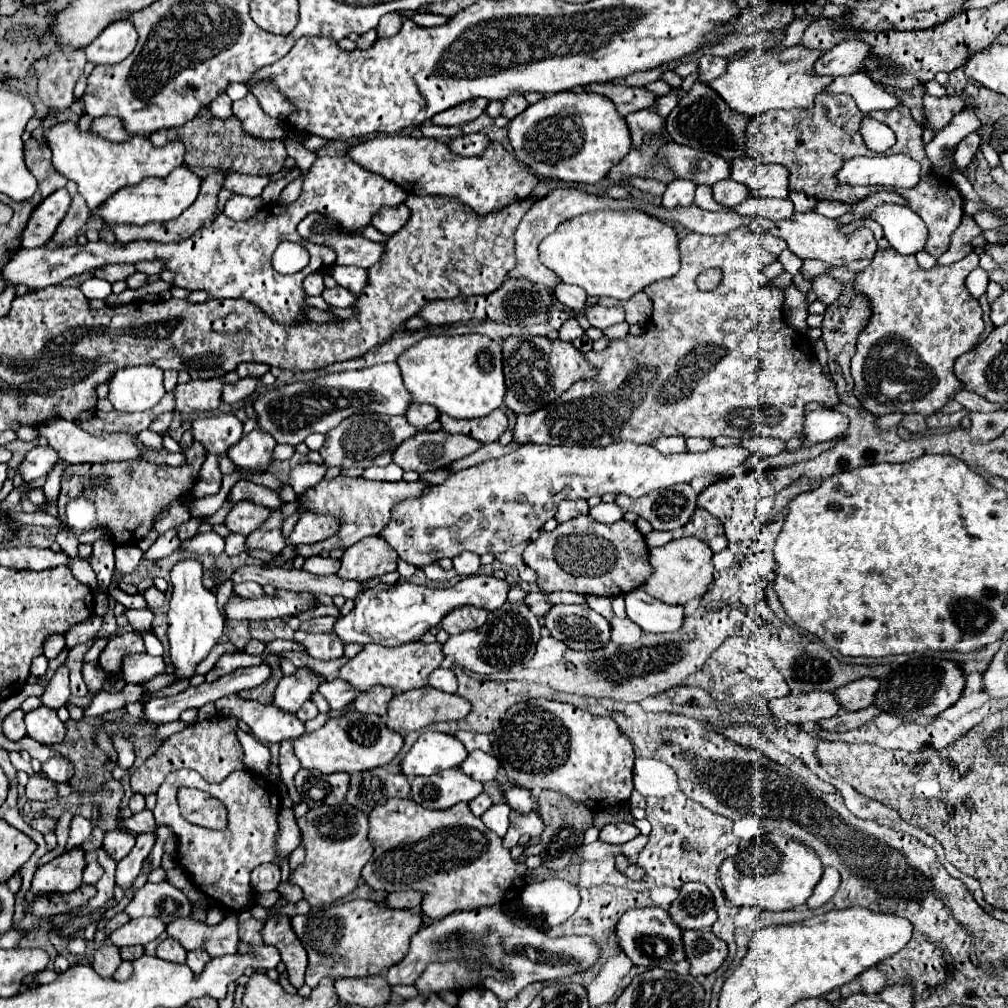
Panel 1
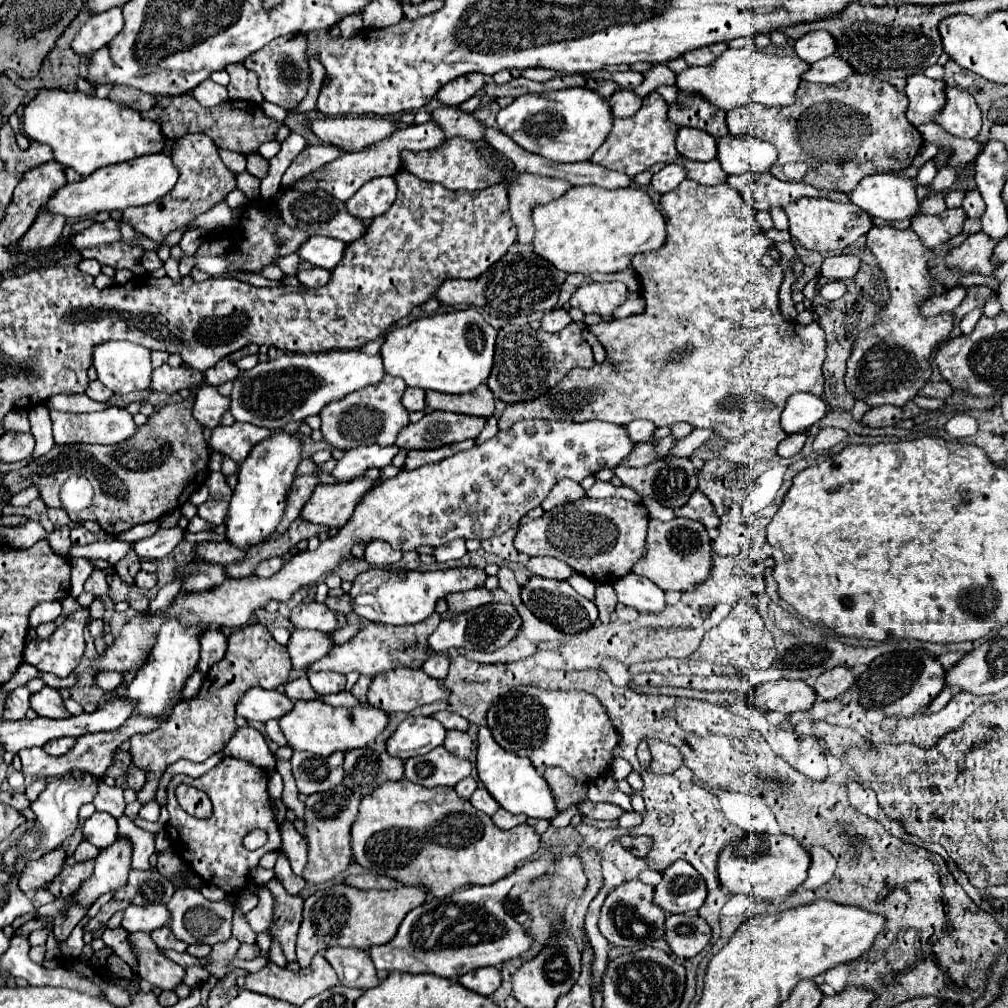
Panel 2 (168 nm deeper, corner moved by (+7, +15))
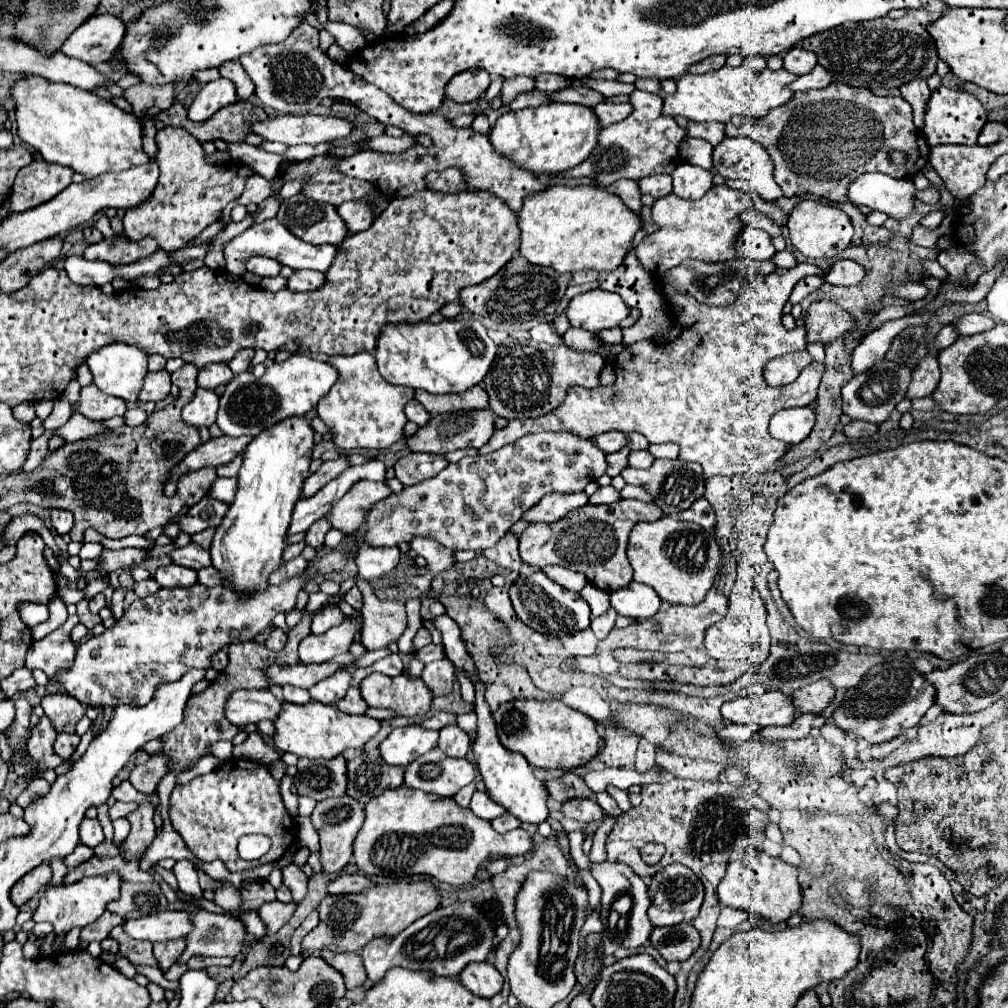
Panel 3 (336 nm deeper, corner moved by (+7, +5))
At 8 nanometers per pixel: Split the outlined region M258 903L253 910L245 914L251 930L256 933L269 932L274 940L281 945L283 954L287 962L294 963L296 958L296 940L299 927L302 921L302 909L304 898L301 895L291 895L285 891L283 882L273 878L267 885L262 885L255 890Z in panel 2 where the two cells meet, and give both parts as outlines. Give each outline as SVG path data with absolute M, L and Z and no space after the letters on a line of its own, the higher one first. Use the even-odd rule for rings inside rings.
M273 878L267 885L273 894L273 920L269 932L281 945L287 962L294 963L296 958L296 940L302 921L304 898L285 891L283 882Z
M262 885L255 890L255 895L258 899L257 906L244 915L245 919L256 933L269 931L273 920L273 894L266 885Z

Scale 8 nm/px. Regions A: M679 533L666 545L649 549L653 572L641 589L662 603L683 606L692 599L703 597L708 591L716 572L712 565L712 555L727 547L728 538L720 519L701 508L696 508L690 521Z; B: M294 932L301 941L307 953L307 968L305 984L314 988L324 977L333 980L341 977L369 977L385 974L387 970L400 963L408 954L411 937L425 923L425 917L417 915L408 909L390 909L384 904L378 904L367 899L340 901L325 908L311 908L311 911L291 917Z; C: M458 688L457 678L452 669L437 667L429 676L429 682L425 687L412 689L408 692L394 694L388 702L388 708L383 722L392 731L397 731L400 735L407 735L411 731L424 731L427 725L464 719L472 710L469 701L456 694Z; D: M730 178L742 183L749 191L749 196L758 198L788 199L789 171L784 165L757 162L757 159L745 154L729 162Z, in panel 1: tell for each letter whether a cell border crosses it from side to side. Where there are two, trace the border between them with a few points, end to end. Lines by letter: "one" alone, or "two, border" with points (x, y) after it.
A: two, border (680, 535), (697, 536), (713, 553)
B: one
C: two, border (427, 683), (445, 692), (455, 694)
D: one

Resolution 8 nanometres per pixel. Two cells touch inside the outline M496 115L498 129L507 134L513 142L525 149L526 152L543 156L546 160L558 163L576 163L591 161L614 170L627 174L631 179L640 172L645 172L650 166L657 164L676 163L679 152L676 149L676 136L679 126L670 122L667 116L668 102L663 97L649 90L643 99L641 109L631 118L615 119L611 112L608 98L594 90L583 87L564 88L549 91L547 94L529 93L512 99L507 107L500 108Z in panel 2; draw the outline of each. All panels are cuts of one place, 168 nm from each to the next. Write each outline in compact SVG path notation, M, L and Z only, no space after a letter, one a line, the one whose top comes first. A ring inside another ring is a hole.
M583 87L564 88L549 91L547 94L529 93L512 99L507 107L500 108L496 115L498 129L507 134L513 142L526 152L543 156L546 160L558 163L576 163L590 161L607 136L609 136L615 117L611 112L608 98L594 90Z
M649 90L643 99L641 109L631 118L615 119L613 128L606 137L603 145L593 153L590 161L604 166L608 170L614 170L627 174L631 179L640 172L645 172L650 166L657 164L676 163L679 152L676 149L676 136L679 126L670 122L667 116L668 102L663 97Z

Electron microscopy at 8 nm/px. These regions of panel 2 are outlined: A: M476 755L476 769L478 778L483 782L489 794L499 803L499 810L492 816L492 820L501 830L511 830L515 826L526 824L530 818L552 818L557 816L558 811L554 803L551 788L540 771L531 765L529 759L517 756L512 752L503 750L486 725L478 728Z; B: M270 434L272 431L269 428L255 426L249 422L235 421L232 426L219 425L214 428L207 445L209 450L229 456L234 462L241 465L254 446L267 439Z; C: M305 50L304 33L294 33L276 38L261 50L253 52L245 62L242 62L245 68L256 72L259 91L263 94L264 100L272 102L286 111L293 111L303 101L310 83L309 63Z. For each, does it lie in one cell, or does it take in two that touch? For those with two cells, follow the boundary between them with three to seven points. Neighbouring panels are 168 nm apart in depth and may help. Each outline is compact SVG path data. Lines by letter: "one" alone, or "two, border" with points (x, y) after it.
A: two, border (500, 807), (504, 807), (513, 813), (521, 813), (528, 816)
B: one
C: one

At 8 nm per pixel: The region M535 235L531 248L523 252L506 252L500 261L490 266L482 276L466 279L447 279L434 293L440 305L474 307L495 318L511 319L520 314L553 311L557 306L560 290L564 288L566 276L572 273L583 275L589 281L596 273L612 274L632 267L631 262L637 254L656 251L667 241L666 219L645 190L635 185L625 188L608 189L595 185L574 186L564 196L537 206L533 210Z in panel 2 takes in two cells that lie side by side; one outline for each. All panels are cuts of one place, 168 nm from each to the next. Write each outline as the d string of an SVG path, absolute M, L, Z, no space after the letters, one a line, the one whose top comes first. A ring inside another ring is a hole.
M595 185L574 186L561 198L544 206L537 206L532 213L535 238L531 248L535 253L548 260L554 268L568 275L578 273L588 281L590 276L596 273L612 274L632 267L631 262L635 255L660 249L665 246L668 236L666 219L661 208L645 190L635 185L617 189L600 188Z
M532 248L523 252L506 252L500 261L490 266L482 276L466 279L447 279L434 293L440 305L474 307L495 318L511 319L520 314L553 311L557 306L560 290L564 288L566 274L554 268L548 260L541 258Z

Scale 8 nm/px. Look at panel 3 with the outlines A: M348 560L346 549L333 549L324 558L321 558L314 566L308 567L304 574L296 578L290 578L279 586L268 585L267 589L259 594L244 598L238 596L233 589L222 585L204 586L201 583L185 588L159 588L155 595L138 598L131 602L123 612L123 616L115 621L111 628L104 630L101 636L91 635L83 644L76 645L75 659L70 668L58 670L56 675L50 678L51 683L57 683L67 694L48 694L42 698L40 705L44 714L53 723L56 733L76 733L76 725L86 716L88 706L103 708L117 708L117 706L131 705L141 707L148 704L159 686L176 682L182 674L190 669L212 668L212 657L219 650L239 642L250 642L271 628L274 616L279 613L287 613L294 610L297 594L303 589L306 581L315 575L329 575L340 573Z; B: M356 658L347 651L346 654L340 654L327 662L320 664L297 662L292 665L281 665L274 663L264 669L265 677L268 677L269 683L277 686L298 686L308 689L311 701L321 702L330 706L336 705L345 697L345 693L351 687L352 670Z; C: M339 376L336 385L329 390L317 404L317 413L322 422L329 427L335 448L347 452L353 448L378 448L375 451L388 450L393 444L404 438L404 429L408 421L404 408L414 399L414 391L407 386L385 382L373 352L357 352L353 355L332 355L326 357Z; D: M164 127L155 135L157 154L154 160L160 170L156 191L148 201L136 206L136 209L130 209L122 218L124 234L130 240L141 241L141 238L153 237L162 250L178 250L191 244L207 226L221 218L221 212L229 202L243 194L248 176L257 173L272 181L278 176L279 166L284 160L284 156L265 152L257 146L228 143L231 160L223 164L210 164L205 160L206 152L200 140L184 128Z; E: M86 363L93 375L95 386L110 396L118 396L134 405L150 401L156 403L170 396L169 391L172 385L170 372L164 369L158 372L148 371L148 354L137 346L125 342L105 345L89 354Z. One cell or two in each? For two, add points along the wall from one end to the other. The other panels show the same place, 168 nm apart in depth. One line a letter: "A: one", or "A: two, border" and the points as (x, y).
A: two, border (67, 694), (75, 697), (86, 707)
B: two, border (350, 670), (347, 668), (339, 669), (307, 688)
C: one
D: two, border (231, 160), (250, 166), (256, 172)
E: two, border (148, 371), (144, 375), (142, 385), (137, 394), (139, 402)

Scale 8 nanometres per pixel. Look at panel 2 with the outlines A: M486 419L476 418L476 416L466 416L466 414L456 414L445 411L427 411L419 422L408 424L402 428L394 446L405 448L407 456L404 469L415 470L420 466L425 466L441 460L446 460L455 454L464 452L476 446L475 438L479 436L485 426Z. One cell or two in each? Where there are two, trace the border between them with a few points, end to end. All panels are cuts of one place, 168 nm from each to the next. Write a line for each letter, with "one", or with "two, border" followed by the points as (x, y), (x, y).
A: two, border (474, 439), (468, 438), (430, 449), (407, 450)

